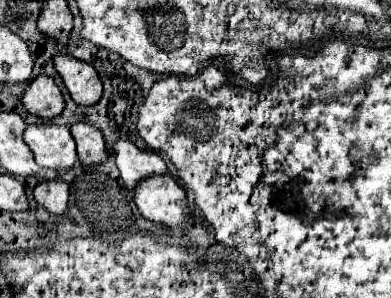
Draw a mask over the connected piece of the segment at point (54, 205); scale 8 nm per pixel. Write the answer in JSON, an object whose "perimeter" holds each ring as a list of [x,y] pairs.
{"perimeter":[[[53,179],[53,181],[39,181],[37,187],[33,189],[33,197],[35,201],[45,207],[49,213],[53,215],[61,215],[67,209],[67,201],[69,201],[69,185],[61,179]]]}

